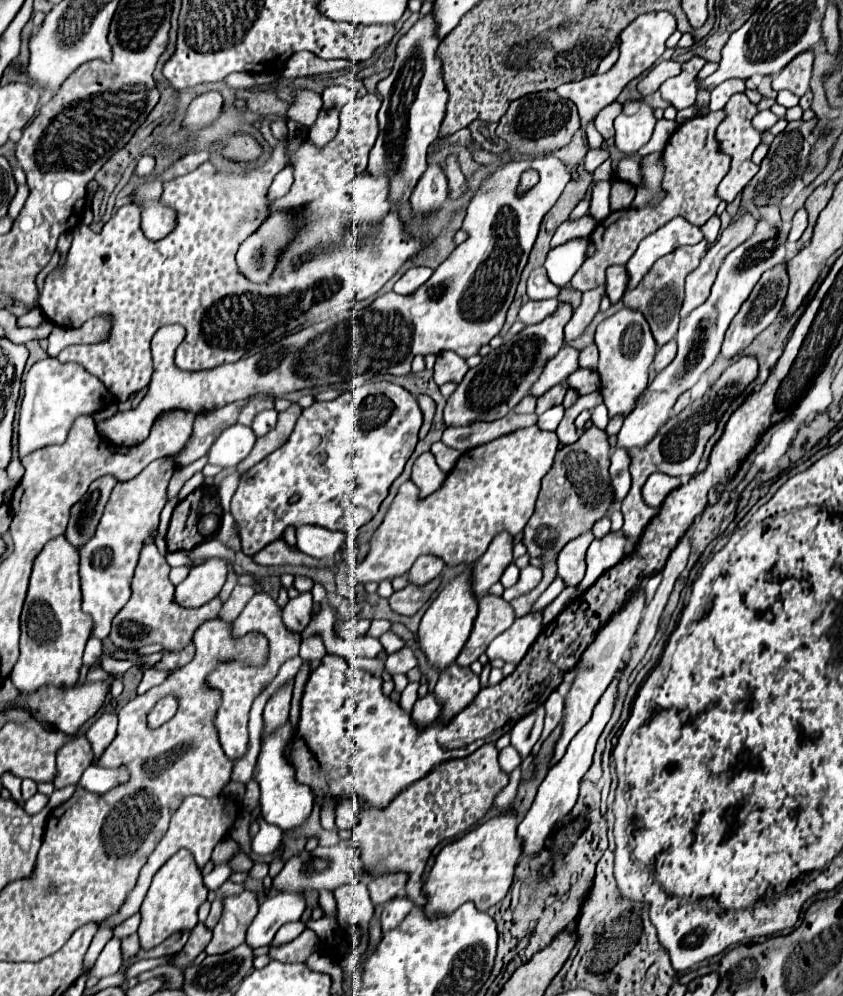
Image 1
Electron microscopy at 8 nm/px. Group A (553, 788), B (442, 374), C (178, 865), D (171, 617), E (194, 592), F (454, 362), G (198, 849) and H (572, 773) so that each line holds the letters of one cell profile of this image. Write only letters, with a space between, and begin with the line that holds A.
A H
B F
C
D
E
G

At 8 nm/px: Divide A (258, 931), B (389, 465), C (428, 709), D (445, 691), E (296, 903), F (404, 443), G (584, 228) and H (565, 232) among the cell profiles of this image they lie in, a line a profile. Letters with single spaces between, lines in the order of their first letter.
A E
B F
C
D
G H

